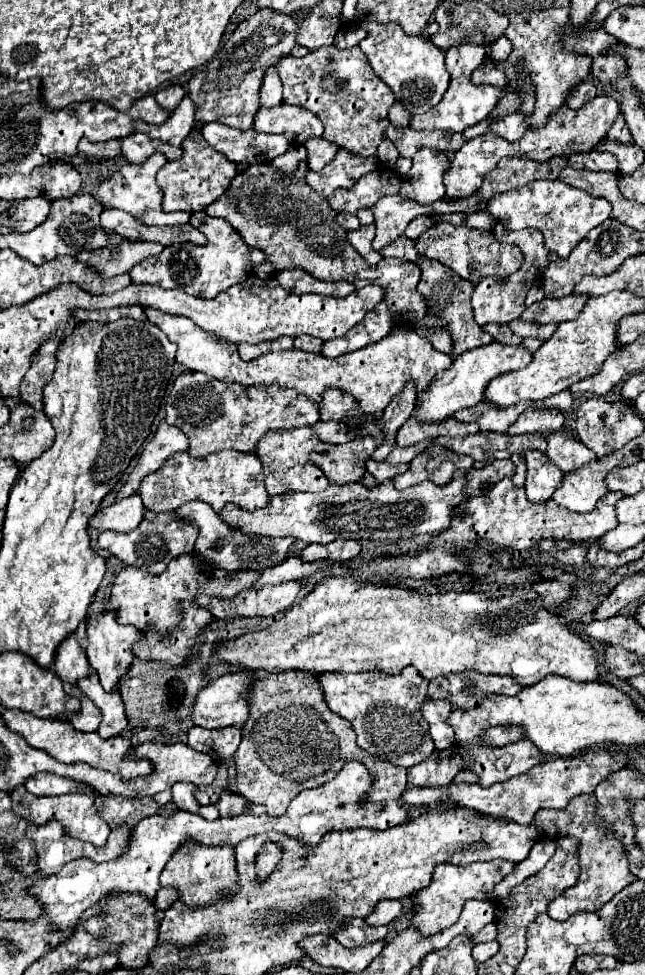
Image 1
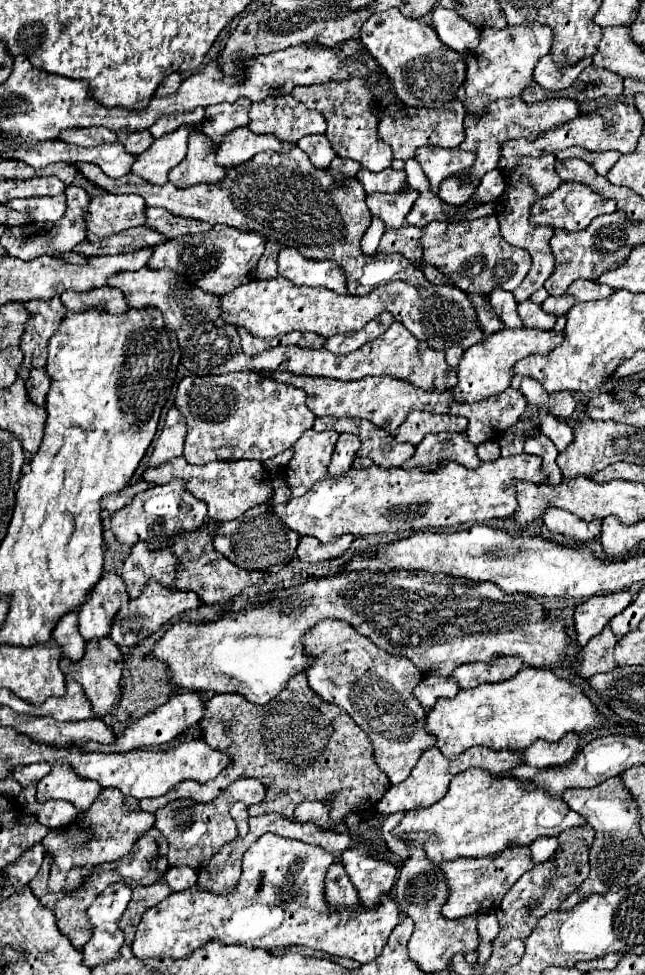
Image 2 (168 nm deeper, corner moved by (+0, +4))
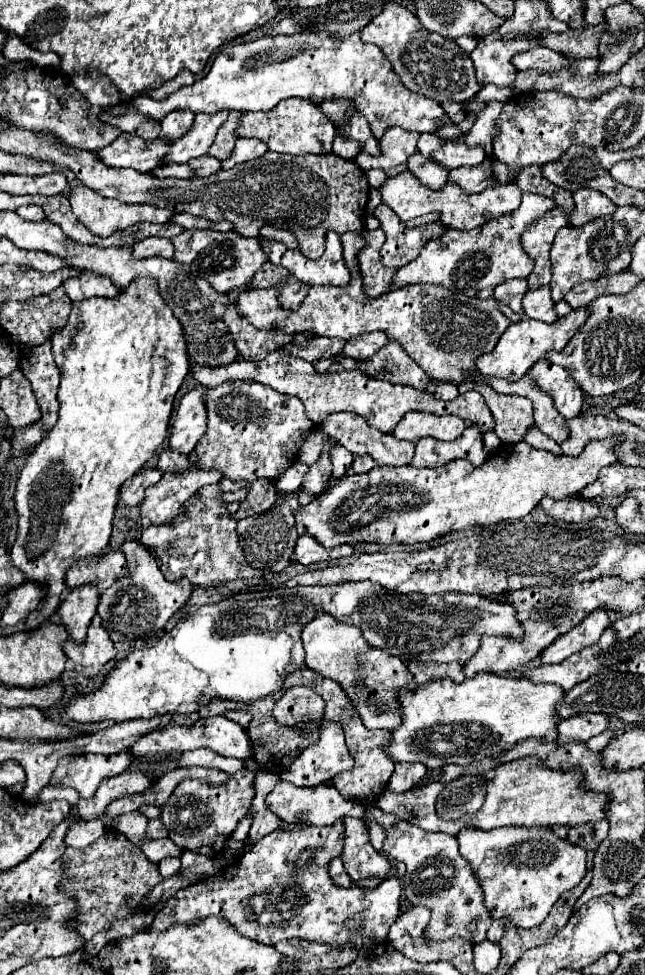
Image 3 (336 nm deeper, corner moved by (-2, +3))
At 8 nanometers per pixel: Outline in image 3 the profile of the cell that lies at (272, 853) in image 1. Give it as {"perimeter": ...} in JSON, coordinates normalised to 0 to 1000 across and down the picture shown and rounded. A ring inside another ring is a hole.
{"perimeter":[[[530,840],[518,842],[515,846],[505,848],[453,848],[453,850],[428,850],[409,861],[403,861],[394,871],[381,877],[375,877],[363,887],[344,891],[335,899],[316,902],[307,908],[279,912],[260,926],[257,930],[242,938],[236,953],[257,953],[270,947],[307,947],[322,938],[338,938],[353,943],[366,955],[391,965],[400,965],[406,969],[425,969],[437,963],[478,963],[478,965],[493,965],[493,967],[509,967],[518,971],[527,971],[533,967],[549,969],[555,975],[574,973],[602,961],[605,949],[617,943],[620,930],[617,922],[623,918],[620,904],[614,899],[602,899],[592,904],[577,914],[564,914],[555,910],[530,912],[521,910],[512,904],[509,897],[509,885],[518,879],[527,879],[530,875],[530,854],[533,846]]]}

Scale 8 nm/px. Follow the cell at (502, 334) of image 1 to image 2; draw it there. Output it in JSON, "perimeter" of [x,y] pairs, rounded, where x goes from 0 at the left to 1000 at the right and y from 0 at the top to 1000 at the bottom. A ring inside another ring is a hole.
{"perimeter":[[[763,297],[760,302],[760,314],[766,318],[766,322],[778,328],[781,336],[806,336],[809,330],[800,322],[800,308],[794,304],[794,299],[784,299],[784,297]]]}

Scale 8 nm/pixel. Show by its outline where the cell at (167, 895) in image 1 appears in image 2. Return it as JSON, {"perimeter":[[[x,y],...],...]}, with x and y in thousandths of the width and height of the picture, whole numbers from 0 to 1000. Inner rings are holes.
{"perimeter":[[[276,888],[276,890],[260,890],[257,896],[254,896],[254,903],[260,905],[260,909],[270,913],[270,915],[282,915],[282,913],[291,913],[295,909],[304,907],[304,901],[307,901],[307,894],[301,894],[298,890],[291,888]]]}

